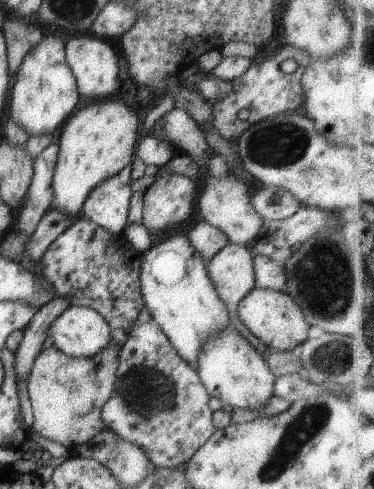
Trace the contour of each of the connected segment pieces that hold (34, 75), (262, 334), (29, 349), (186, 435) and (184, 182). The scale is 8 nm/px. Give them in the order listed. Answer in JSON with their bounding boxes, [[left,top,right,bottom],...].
[[7,35,80,136],[238,287,310,351],[15,293,70,380],[102,320,216,468],[143,174,199,232]]

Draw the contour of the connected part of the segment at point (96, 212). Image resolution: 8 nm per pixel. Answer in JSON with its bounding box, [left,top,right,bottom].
[82,162,133,234]

